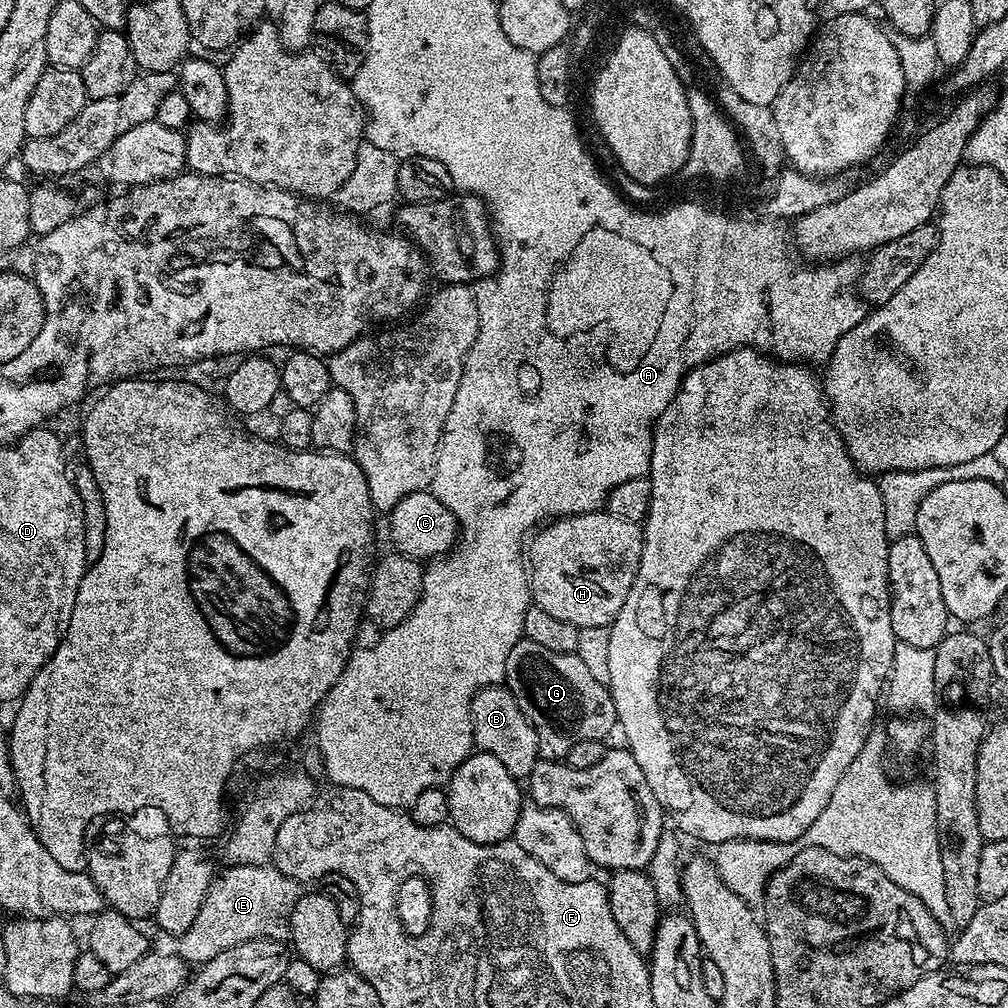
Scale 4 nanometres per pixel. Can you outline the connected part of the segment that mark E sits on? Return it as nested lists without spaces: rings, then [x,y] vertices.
[[[229,865],[213,877],[193,925],[178,938],[177,953],[185,963],[199,966],[242,942],[283,941],[289,937],[289,918],[301,895],[301,883],[282,874],[275,865]]]

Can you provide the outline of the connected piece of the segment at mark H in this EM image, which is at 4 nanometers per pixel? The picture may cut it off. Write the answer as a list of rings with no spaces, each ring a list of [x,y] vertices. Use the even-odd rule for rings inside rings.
[[[604,510],[564,516],[543,525],[530,540],[530,587],[535,607],[546,610],[546,614],[561,622],[570,622],[575,628],[608,628],[622,610],[626,594],[630,594],[643,545],[642,532],[637,525],[614,518]]]

